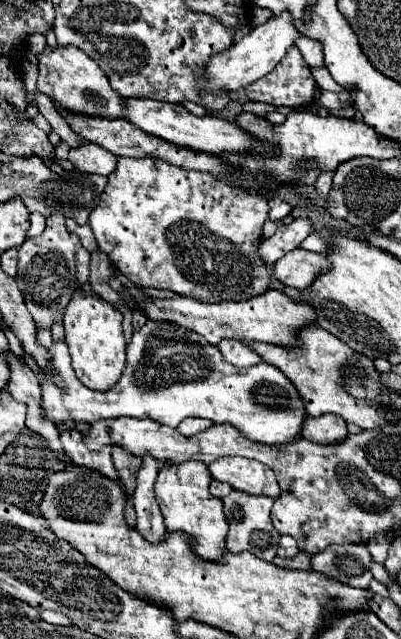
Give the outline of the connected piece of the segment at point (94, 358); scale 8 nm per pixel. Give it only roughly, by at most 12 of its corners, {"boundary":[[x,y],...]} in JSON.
{"boundary":[[76,287],[64,331],[78,379],[106,391],[126,355],[122,313]]}

